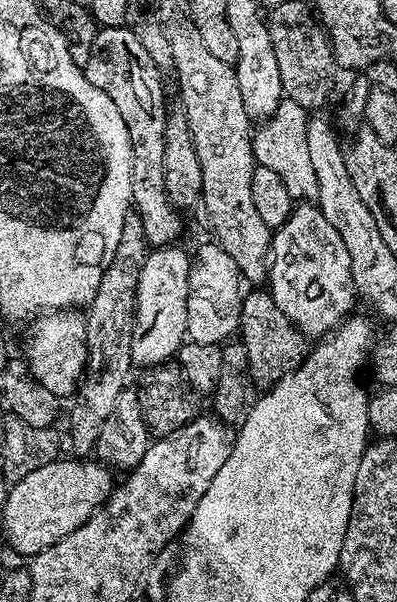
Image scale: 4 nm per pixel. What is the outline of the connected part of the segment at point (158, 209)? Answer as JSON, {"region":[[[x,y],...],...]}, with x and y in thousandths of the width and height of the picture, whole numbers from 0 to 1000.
{"region":[[[320,42],[267,43],[244,48],[237,73],[227,80],[227,100],[207,111],[217,133],[237,140],[237,146],[257,146],[277,166],[287,166],[287,179],[317,199],[317,219],[327,219],[332,241],[332,277],[327,279],[327,306],[332,307],[332,342],[340,354],[358,359],[358,379],[368,379],[368,399],[375,410],[401,412],[451,404],[453,387],[463,382],[463,369],[453,364],[456,350],[426,336],[411,299],[411,243],[418,181],[413,183],[413,136],[401,113],[378,100],[368,80],[358,80],[348,60],[325,50]]]}

